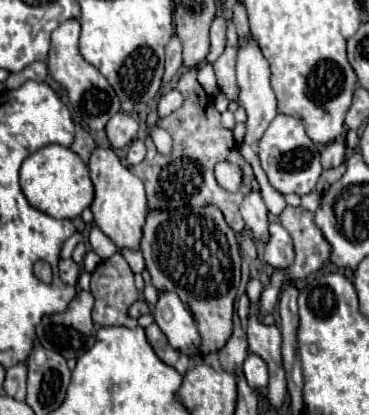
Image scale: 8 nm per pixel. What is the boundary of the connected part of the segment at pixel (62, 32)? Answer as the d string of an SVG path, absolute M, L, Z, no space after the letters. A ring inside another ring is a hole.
M65 20L63 24L59 24L51 34L51 52L47 66L51 76L67 90L71 106L79 114L79 118L91 130L103 130L109 118L119 112L119 98L109 86L107 78L103 78L101 72L79 54L79 34L81 34L79 20Z

